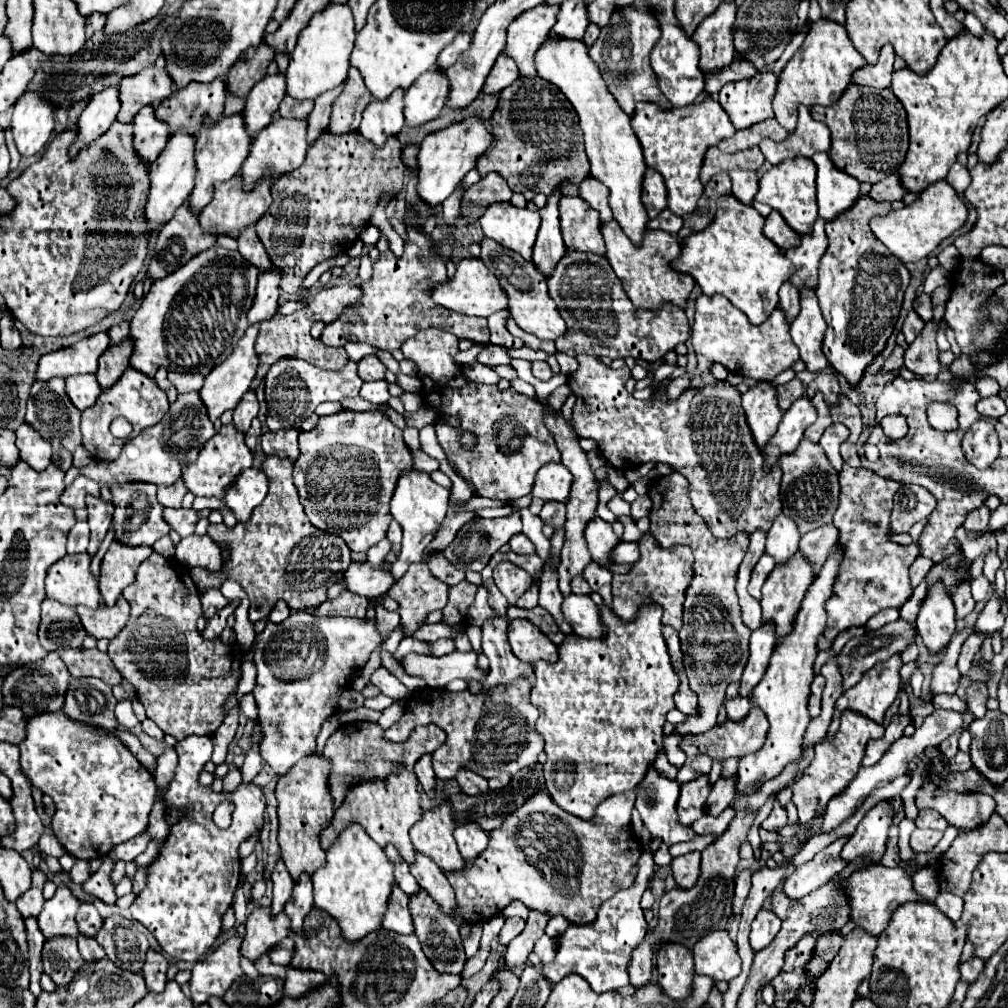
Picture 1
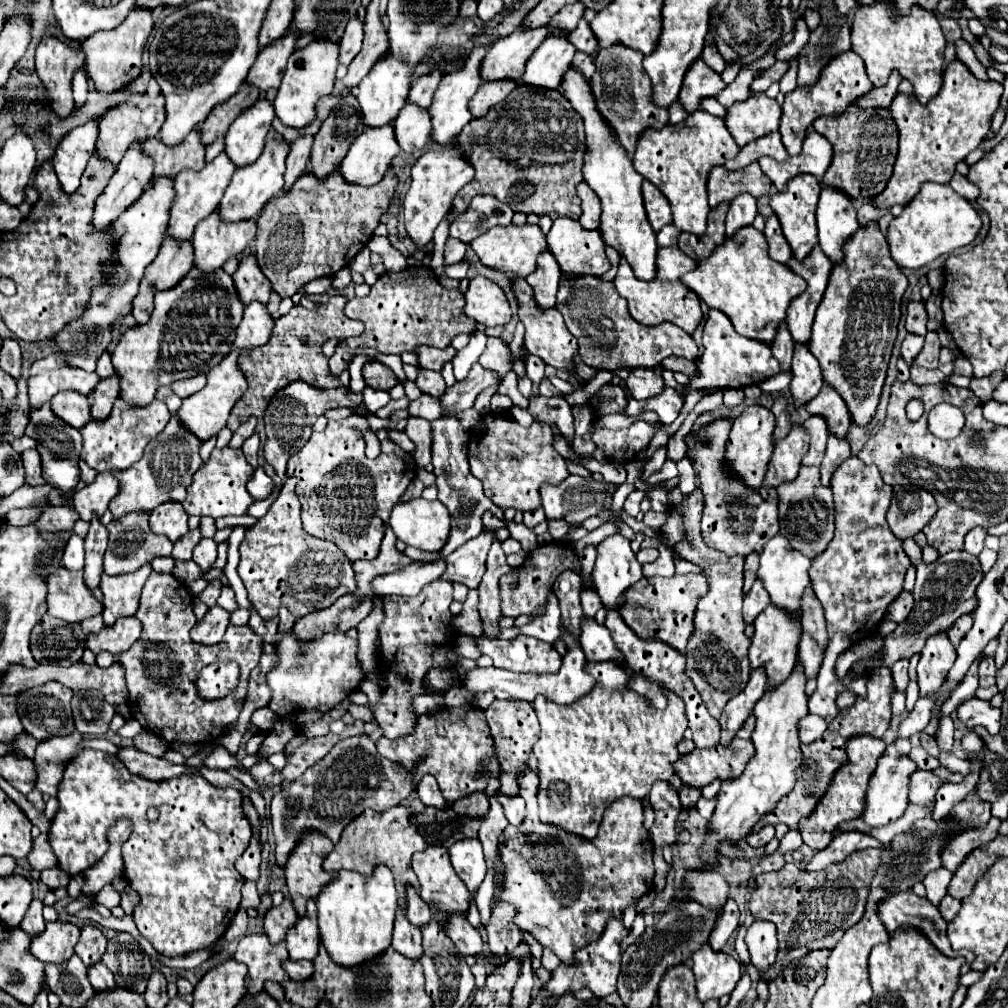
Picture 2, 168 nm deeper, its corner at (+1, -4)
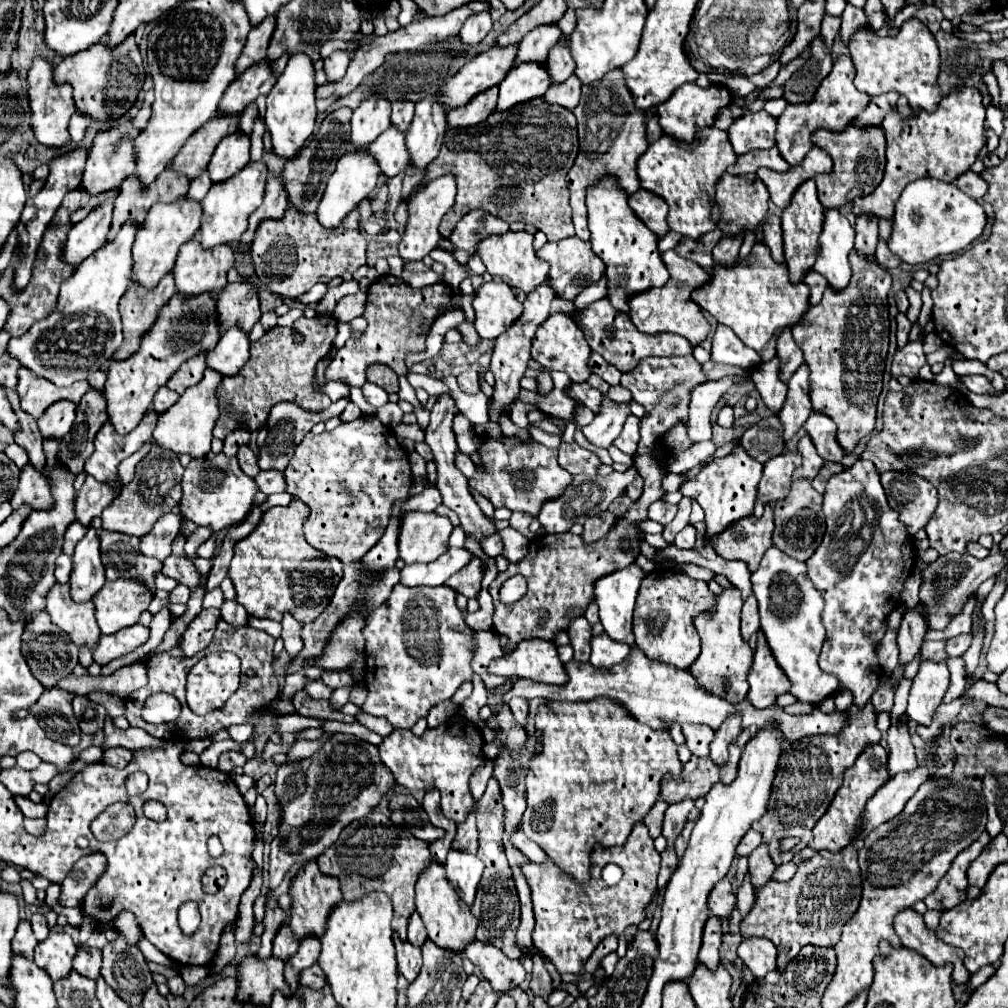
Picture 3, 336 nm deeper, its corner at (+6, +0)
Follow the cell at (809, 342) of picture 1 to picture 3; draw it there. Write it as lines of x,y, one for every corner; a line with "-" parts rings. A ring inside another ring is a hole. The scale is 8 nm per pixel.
803,363
789,379
789,393
779,411
779,419
783,425
785,441
791,439
799,427
807,421
811,413
811,397
809,397
809,367

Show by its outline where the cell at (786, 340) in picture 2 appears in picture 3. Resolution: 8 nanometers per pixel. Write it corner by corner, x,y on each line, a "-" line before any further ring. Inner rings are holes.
773,357
767,363
761,363
759,369
751,371
751,379
755,383
755,389
761,393
765,405
777,413
785,401
787,395
787,385
779,377
779,363
781,359

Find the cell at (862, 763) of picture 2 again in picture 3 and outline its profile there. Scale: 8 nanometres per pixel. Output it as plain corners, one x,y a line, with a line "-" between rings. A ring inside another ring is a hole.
881,745
865,747
865,751
859,755
859,759
853,763
853,767
849,767
845,771
843,785
839,787
837,795
833,797
827,813
819,819
819,823
815,823
813,839
807,843
807,847
811,847
813,851
821,851
821,849
839,851
845,845
849,845
855,837
855,829
859,827
859,819
861,819
867,799
885,781
887,781
887,751
885,751
885,747
881,747

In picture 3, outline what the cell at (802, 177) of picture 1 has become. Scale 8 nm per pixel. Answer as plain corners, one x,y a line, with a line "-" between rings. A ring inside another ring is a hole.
809,179
793,193
791,203
787,209
783,209
781,221
783,221
783,243
785,243
785,265
789,269
789,277
793,283
799,283
803,275
813,267
815,263
815,251
817,251
817,239
821,233
821,221
823,221
823,205
817,199
815,181

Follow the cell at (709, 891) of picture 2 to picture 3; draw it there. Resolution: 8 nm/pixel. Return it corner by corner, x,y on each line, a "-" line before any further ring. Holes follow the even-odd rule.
721,879
711,889
711,895
707,899
707,907
715,917
729,917
735,907
735,891
729,883
729,879

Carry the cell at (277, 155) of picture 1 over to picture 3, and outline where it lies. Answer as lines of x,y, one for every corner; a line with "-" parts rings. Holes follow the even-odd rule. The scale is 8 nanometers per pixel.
263,161
247,163
237,175
227,181
213,183
209,193
205,195
203,203
203,219
201,219
201,237
199,241
203,247
215,247
219,243
235,243
241,239
243,231
247,229
249,215
263,203
265,185
267,185
269,169

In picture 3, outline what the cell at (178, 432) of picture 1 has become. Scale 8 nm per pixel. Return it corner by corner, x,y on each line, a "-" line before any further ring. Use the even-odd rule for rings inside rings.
157,441
151,443
151,451
141,459
135,479
125,485
121,489
121,493
117,495
117,499
113,499
113,503
103,511
101,519
103,519
103,529
107,531
119,531
119,533
127,533
127,535
145,535
147,531
151,531
153,523
169,513
181,499
181,477
183,477
185,467
179,461
179,455
171,449
161,447

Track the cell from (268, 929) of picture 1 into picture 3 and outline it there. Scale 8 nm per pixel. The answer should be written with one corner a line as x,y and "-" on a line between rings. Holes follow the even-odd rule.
245,955
237,965
237,999
263,1003
269,1007
273,993
279,989
291,993
283,977
283,963
277,957
259,959
257,955

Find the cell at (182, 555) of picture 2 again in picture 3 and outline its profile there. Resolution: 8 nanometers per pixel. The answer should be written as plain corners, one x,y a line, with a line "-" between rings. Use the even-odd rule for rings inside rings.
179,535
173,541
173,553
163,561
163,575
177,579
183,585
189,585
189,589
195,589
199,585
199,573
193,565
193,561
185,555
185,537

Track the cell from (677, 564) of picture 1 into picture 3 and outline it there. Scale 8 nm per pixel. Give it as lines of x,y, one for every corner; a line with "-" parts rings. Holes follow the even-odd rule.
655,569
645,575
639,587
637,605
633,613
633,635
635,645
651,659
689,669
691,661
699,655
699,635
693,627
695,615
713,607
715,595
709,591
705,581
695,581
683,573
669,569

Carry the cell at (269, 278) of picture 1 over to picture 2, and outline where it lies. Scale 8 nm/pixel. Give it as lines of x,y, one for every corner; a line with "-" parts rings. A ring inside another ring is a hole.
250,303
244,309
244,317
240,327
236,329
236,339
232,343
232,351
252,351
264,343
268,343
272,335
274,321
268,315
262,303

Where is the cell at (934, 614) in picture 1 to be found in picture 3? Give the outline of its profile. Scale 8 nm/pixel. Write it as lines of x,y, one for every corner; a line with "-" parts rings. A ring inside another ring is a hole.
921,661
919,673
913,679
909,691
907,715
919,725
929,725
935,709
941,705
941,699
949,687
949,669
945,661

